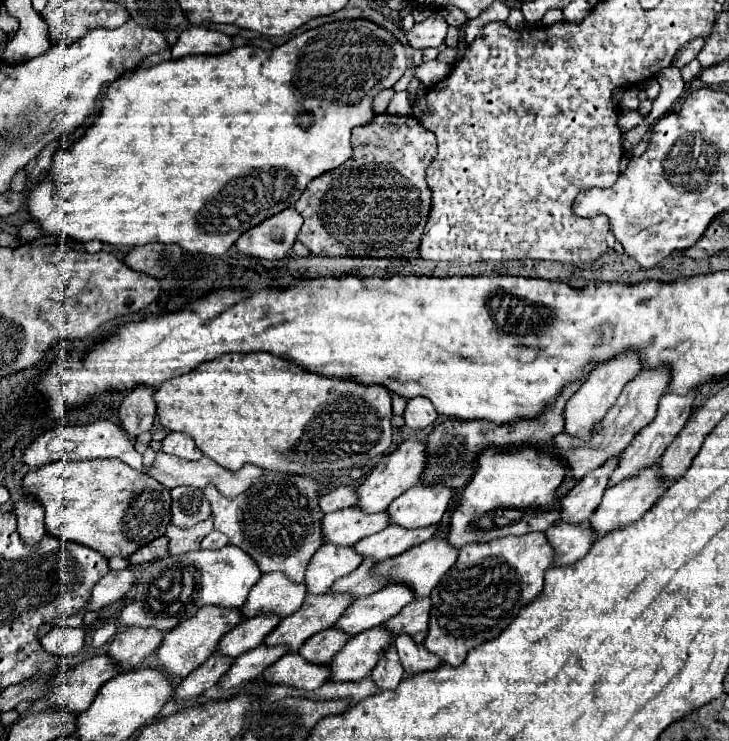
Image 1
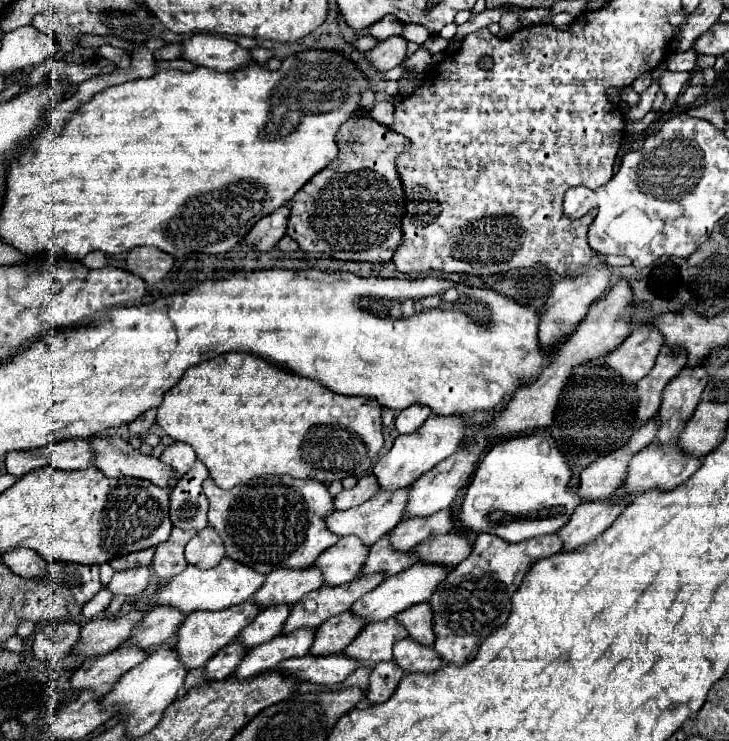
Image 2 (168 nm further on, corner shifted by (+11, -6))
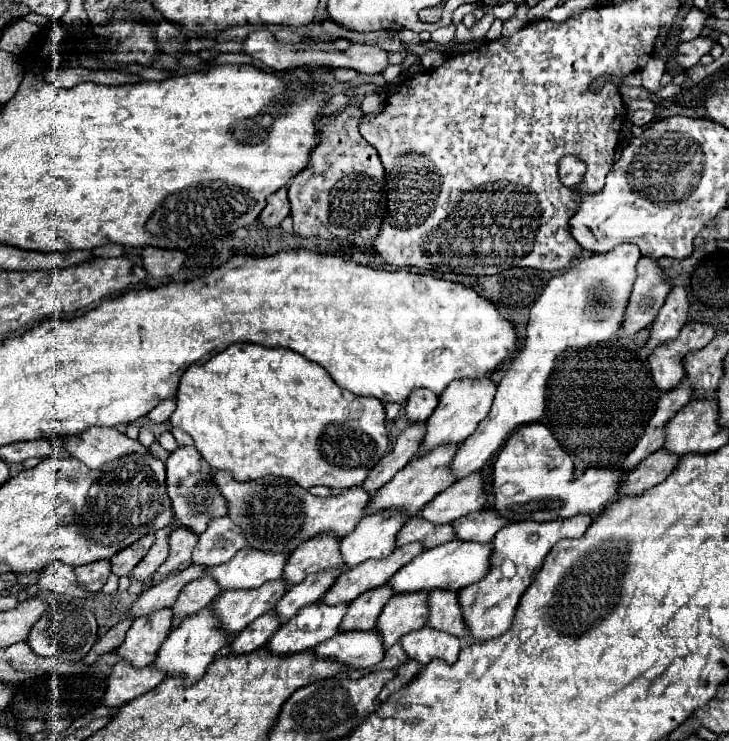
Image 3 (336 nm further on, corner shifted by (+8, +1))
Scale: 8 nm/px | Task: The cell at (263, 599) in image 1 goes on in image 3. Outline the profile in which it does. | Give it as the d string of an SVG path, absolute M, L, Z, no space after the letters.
M321 533L319 537L305 541L291 553L283 577L289 581L289 585L295 585L311 573L339 567L343 563L339 543L341 537L335 537L335 533Z

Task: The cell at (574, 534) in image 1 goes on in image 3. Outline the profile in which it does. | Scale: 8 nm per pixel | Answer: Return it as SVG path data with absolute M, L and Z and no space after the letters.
M665 447L659 449L657 453L651 453L651 457L643 459L639 463L639 467L635 467L627 473L617 499L629 497L629 495L639 495L639 493L659 485L661 481L665 481L671 475L671 471L677 467L677 463L679 463L679 457Z

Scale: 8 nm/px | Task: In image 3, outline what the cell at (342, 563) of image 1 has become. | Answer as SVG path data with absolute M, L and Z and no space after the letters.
M387 509L363 517L355 531L341 541L345 563L355 567L367 559L391 555L397 549L397 533L407 519L409 515L403 509Z

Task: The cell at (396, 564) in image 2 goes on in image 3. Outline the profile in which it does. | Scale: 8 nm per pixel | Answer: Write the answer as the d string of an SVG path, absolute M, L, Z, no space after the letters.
M411 517L403 529L397 535L397 545L407 545L413 541L421 541L429 547L441 545L445 541L453 541L455 539L455 529L451 525L433 525L429 521L425 521L423 517Z

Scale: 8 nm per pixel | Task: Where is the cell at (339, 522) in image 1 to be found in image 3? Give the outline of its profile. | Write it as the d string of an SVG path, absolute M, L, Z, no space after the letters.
M439 445L433 451L425 453L423 457L415 457L407 463L383 489L375 491L371 497L371 503L365 509L365 515L379 513L385 509L407 509L409 515L417 515L437 493L445 491L449 485L457 481L457 477L451 473L451 461L457 453L459 445Z

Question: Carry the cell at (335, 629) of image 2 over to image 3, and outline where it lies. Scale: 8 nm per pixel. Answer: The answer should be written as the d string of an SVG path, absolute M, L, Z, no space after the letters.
M381 585L377 589L371 589L357 597L353 603L349 603L349 611L345 619L341 621L341 631L353 631L353 629L373 629L377 625L377 619L385 607L385 603L393 597L391 585Z

